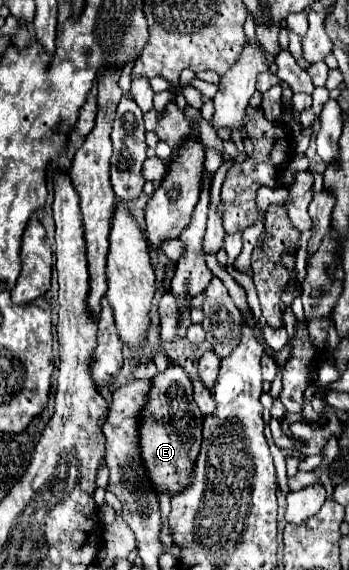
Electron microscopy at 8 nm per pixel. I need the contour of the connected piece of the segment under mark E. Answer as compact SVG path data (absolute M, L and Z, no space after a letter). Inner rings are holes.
M170 363L168 369L154 377L150 405L144 411L144 421L140 423L140 451L148 473L152 473L152 483L158 491L168 491L168 495L180 489L180 481L188 477L202 441L202 417L192 399L192 381L180 365Z

